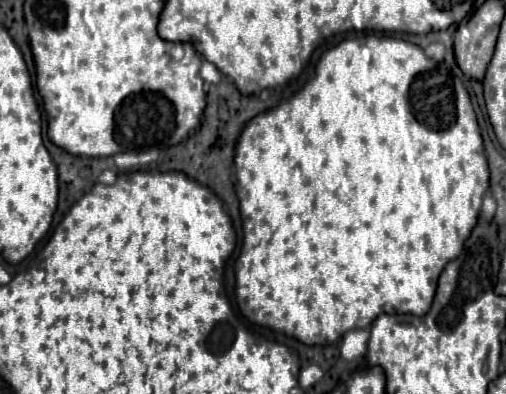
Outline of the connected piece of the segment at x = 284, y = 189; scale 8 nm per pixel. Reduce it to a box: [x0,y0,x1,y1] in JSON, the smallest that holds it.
[234,33,490,346]

